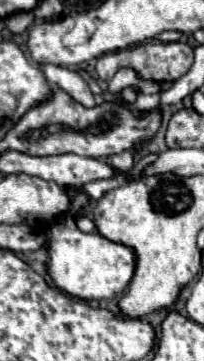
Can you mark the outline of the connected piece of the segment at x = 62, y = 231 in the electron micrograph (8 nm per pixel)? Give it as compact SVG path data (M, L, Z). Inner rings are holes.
M63 215L49 229L49 275L55 285L71 297L101 301L123 293L135 273L135 251L123 243L105 239L99 233L83 233L71 215Z

